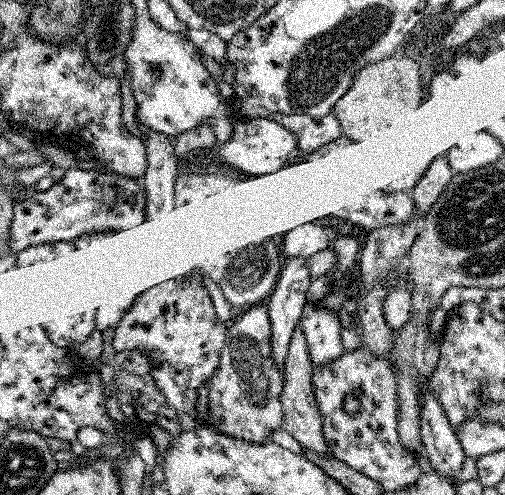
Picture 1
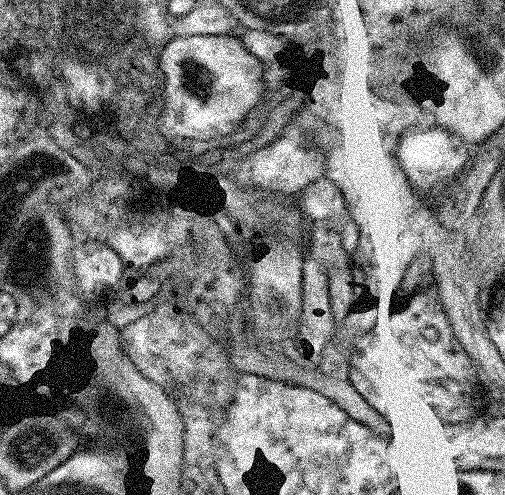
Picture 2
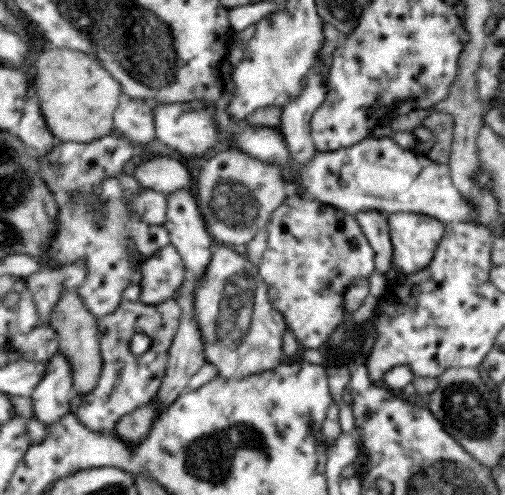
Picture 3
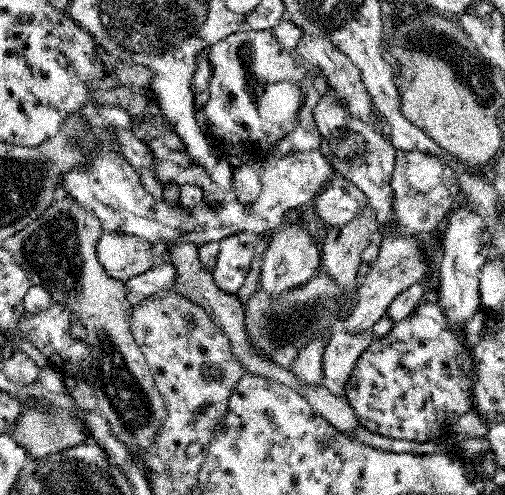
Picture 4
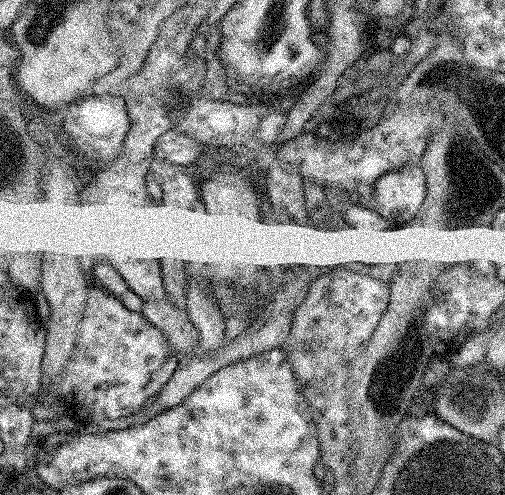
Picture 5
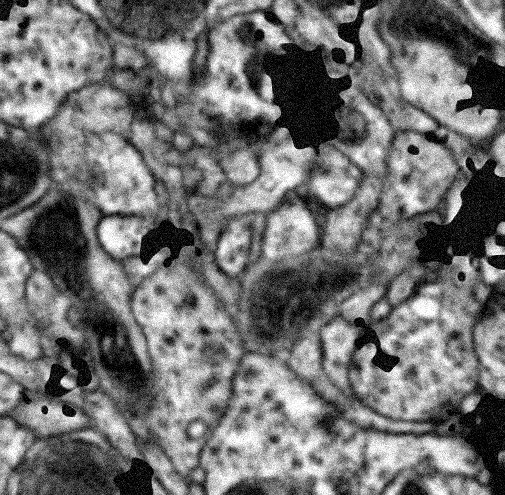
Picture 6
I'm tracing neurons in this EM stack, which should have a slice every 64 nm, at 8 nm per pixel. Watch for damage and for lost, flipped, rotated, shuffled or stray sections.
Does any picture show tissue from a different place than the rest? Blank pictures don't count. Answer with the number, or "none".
none

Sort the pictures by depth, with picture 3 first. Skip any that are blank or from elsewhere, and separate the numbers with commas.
3, 1, 2, 5, 4, 6

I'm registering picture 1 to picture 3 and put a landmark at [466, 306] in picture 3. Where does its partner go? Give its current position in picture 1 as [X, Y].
[16, 378]

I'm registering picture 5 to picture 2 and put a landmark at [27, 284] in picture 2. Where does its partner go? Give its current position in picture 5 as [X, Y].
[479, 202]

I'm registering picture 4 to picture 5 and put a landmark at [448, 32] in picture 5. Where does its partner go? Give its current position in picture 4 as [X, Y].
[73, 104]

